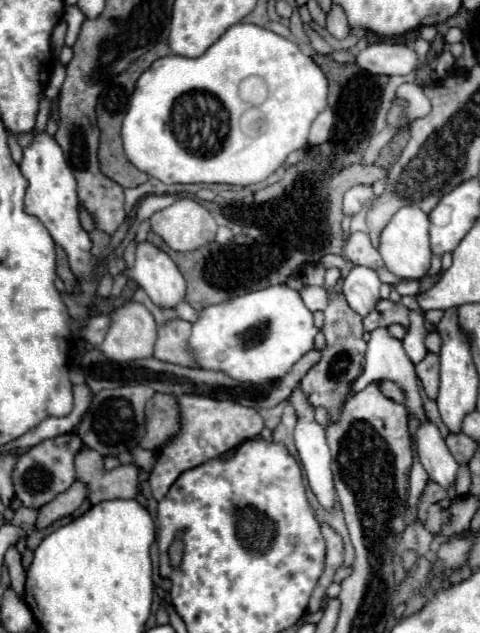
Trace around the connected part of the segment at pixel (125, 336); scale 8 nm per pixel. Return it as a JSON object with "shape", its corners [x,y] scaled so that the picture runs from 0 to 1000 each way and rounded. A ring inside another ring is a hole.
{"shape":[[[271,474],[233,490],[229,502],[233,515],[208,547],[225,566],[242,572],[271,572],[317,562],[329,518],[321,499],[300,480]]]}

